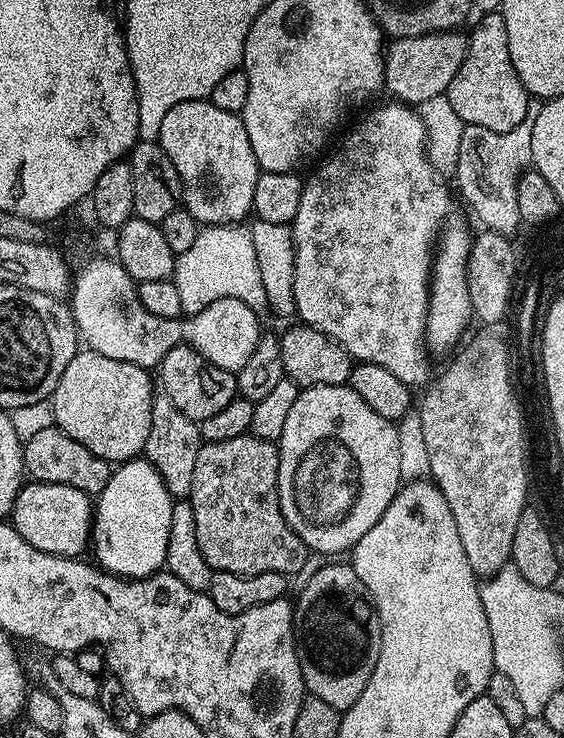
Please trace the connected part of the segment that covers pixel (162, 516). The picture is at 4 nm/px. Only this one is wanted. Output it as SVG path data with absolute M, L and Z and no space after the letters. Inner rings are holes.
M146 458L123 461L97 496L94 516L108 512L108 520L112 520L112 512L120 512L120 524L128 524L128 544L132 544L132 548L128 548L128 556L116 556L116 548L104 552L104 544L100 544L99 556L104 556L104 560L99 560L97 565L103 568L112 564L112 569L116 568L115 576L123 576L125 572L144 572L151 576L159 571L165 565L173 503L174 498L166 490L161 475ZM128 560L132 560L132 564L128 564Z

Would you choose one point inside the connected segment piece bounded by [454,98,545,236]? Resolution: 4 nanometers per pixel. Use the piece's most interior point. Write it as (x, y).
(490, 163)

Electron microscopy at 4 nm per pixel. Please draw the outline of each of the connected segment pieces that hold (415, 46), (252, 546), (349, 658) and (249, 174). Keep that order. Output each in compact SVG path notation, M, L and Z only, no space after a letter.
M463 31L431 32L414 38L395 38L387 45L384 54L384 88L389 97L405 106L428 104L430 98L447 93L458 66L466 58L468 37Z
M254 435L239 436L229 438L227 442L204 442L198 450L198 458L194 462L194 486L192 487L192 509L194 510L194 530L198 530L198 550L202 550L202 558L217 572L229 572L230 574L242 574L243 576L253 576L254 574L282 574L289 578L295 577L295 572L300 572L308 564L310 549L290 530L286 518L282 518L282 506L278 502L278 458L280 449L273 441L263 440Z
M351 563L328 564L325 568L318 569L305 582L300 597L295 597L292 617L296 653L302 666L307 695L322 698L322 702L334 706L341 714L347 712L350 706L354 706L354 702L358 702L362 690L366 690L366 682L370 682L370 674L374 674L374 666L378 666L382 630L372 595L366 590L366 586L362 586Z
M211 99L191 100L174 106L162 118L162 130L158 143L174 162L180 184L184 188L183 207L202 226L213 224L238 224L249 219L254 202L254 186L258 186L261 171L254 158L254 146L250 146L250 134L246 134L243 119L237 113L220 110Z

